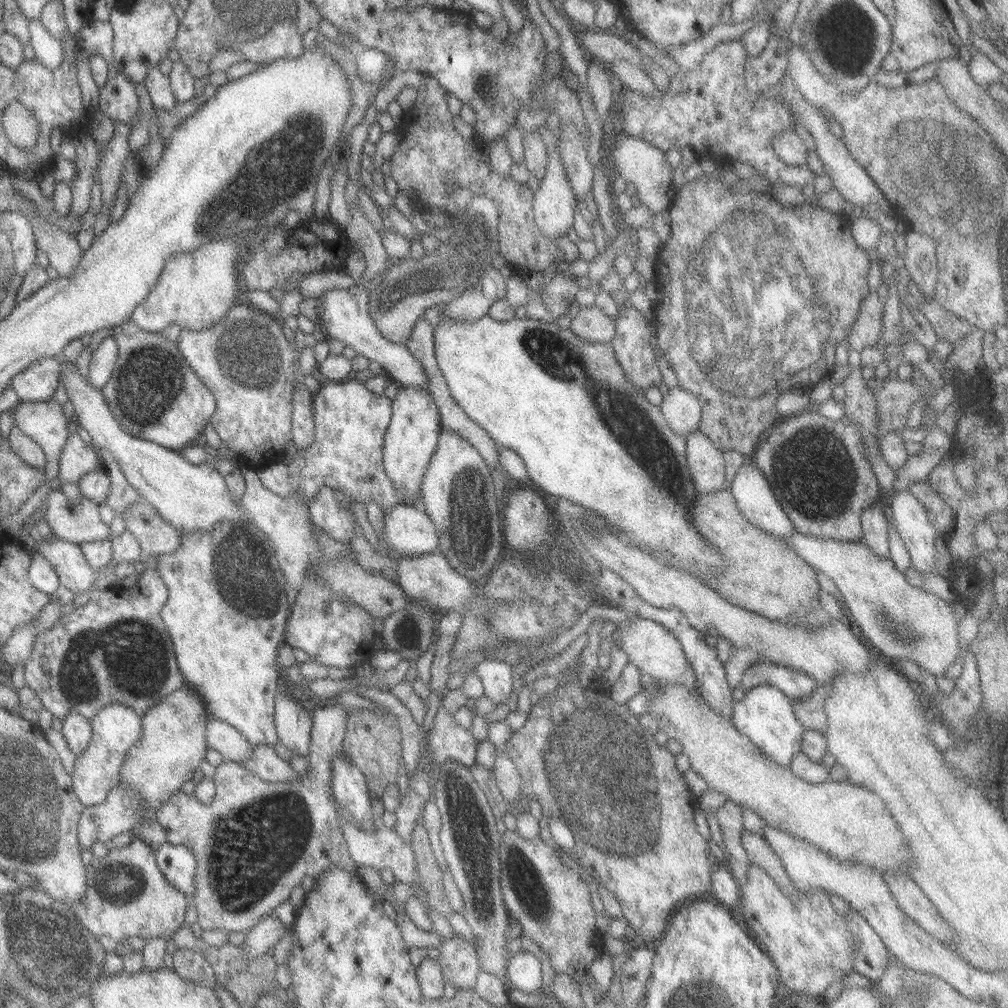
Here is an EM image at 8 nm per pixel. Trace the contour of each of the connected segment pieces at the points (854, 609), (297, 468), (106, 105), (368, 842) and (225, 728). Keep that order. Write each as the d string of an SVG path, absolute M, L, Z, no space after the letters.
M801 532L793 534L787 542L797 556L801 556L805 562L823 576L827 576L839 590L841 599L845 606L841 604L844 612L844 619L856 630L860 632L867 642L877 648L880 652L880 659L884 656L898 662L899 660L909 660L919 668L931 674L931 676L941 676L946 674L949 665L959 657L960 648L957 641L958 621L953 617L953 609L949 602L940 598L935 598L928 592L923 592L911 586L905 579L903 573L899 572L894 564L887 558L881 558L871 552L867 546L857 542L835 541L833 539L823 539L813 536L801 536Z
M346 379L339 383L321 381L319 389L313 393L311 405L315 428L313 442L309 444L309 448L298 450L292 459L282 463L277 461L257 471L261 486L285 499L290 498L292 494L298 494L306 504L320 488L337 490L349 500L361 502L365 506L368 502L375 502L383 512L397 503L401 504L382 466L382 441L390 420L391 400L383 394L371 393L364 384Z
M122 74L108 77L98 89L98 110L112 121L128 124L138 110L135 86Z
M338 816L338 823L342 828L344 843L356 867L363 868L363 866L367 866L367 868L373 868L373 870L378 871L387 868L392 873L394 881L399 881L406 885L411 885L417 879L417 874L415 874L415 859L410 843L400 839L400 836L393 828L381 825L375 831L355 831L349 826L349 822L344 822L340 816Z
M217 719L206 720L204 739L206 748L220 754L223 762L240 763L247 760L252 753L252 745L239 732Z

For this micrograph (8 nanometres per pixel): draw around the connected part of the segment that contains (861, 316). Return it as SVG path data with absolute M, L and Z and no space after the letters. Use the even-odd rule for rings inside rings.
M869 291L862 297L858 315L848 330L848 349L859 352L862 348L877 346L882 331L882 310L876 291Z

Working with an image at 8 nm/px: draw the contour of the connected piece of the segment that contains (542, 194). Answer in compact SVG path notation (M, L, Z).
M551 144L551 146L553 148L549 148L549 152L546 154L545 174L538 181L531 204L535 226L547 240L564 236L566 230L572 225L573 213L577 212L577 198L573 196L572 189L569 187L564 168L560 163L558 148L555 148L555 144Z

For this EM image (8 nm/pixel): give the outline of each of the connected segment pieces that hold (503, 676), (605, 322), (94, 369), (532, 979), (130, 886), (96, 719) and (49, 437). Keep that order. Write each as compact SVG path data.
M480 660L472 671L482 684L483 696L496 705L510 704L511 669L500 660Z
M599 305L581 307L570 320L568 329L581 340L609 343L616 333L616 322Z
M112 336L104 337L90 354L87 380L95 389L101 389L110 379L111 371L117 360L116 342Z
M520 950L510 955L506 961L509 984L521 992L529 994L541 990L539 960L530 952Z
M133 837L124 847L109 845L103 857L89 858L85 863L85 886L87 891L83 901L73 907L74 918L99 942L106 954L113 953L117 944L125 941L128 936L139 937L145 941L154 937L169 941L175 931L184 924L189 899L166 882L163 874L158 872L154 848L147 846L139 838Z
M122 704L103 706L89 720L91 736L81 756L75 758L70 775L75 798L84 806L95 806L103 802L106 794L118 785L119 767L127 749L130 749L141 732L140 716Z
M53 398L39 403L19 403L11 420L17 431L37 444L45 457L44 482L57 478L59 452L68 438L70 417L63 416L63 408Z

